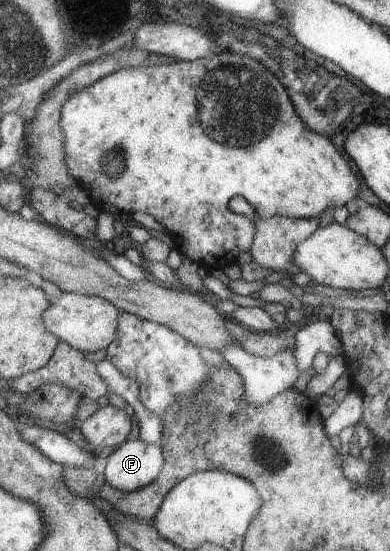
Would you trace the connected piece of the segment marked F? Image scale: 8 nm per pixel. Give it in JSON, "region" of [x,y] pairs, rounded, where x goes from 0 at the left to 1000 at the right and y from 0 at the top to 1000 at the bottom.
{"region":[[[356,793],[318,802],[282,824],[267,860],[310,891],[356,891],[408,866],[421,840],[413,806],[372,802]]]}

